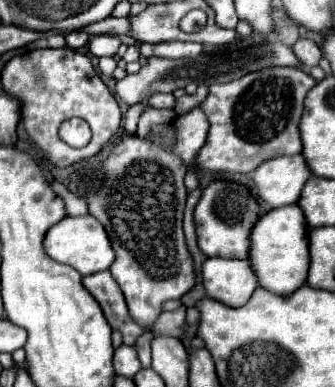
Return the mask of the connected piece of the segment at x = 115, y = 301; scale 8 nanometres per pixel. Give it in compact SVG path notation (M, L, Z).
M107 270L97 272L91 276L85 276L83 286L99 302L109 326L123 334L123 344L133 346L135 340L143 334L143 328L131 320L123 292L119 290L119 284L113 280L113 276Z

